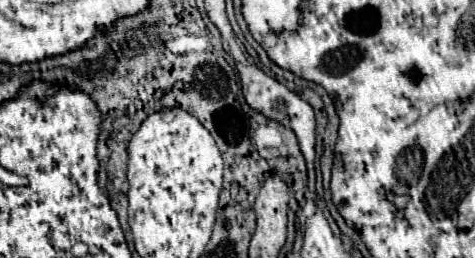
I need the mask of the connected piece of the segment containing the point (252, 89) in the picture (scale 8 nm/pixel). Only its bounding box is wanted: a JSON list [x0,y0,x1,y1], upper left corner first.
[233,38,315,176]

